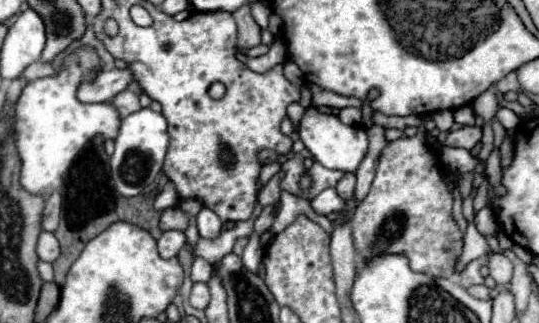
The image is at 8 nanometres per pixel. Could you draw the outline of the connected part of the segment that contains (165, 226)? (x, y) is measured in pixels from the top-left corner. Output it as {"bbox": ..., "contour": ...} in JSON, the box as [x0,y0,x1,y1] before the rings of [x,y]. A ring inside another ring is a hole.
{"bbox":[161,207,189,231],"contour":[[[169,207],[161,215],[161,229],[163,231],[169,231],[169,229],[185,231],[187,225],[189,225],[189,215],[179,207]]]}

